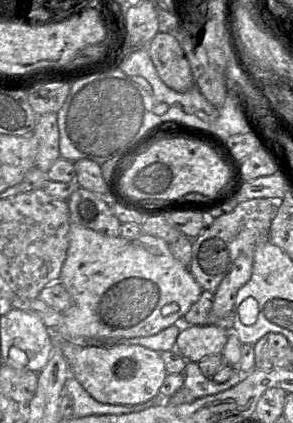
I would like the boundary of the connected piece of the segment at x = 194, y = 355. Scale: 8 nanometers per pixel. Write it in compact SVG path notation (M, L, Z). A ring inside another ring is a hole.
M214 324L183 325L176 340L176 350L186 361L199 362L209 355L221 354L229 333Z

